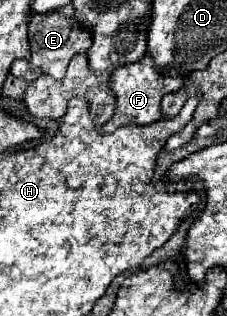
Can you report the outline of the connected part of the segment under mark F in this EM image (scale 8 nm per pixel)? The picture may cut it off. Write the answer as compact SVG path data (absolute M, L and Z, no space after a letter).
M146 56L142 60L138 60L138 64L130 64L130 68L118 68L118 72L112 72L112 78L110 78L110 90L116 96L114 116L100 128L100 132L112 134L120 126L130 126L130 124L144 126L144 124L156 122L160 118L162 96L168 92L176 92L182 84L184 84L184 80L160 74L158 68L154 68L154 64L150 64L150 60L146 60Z

